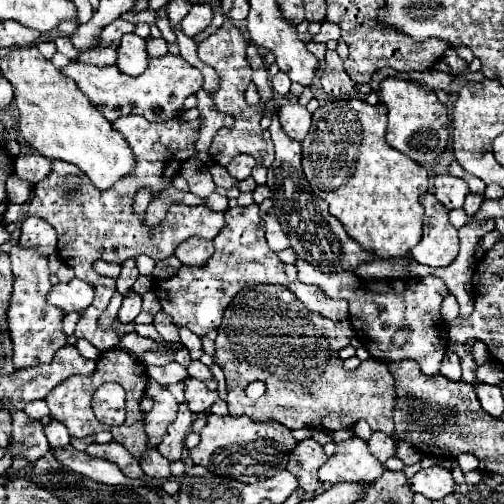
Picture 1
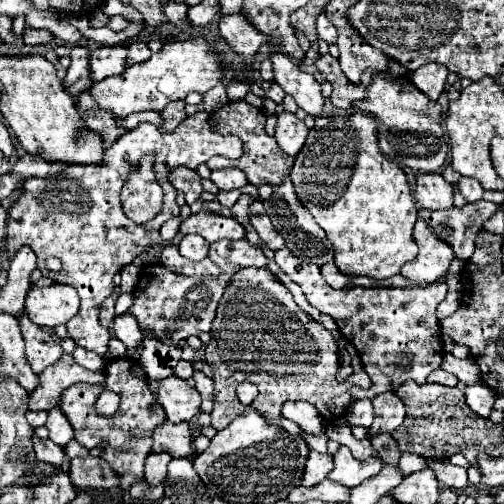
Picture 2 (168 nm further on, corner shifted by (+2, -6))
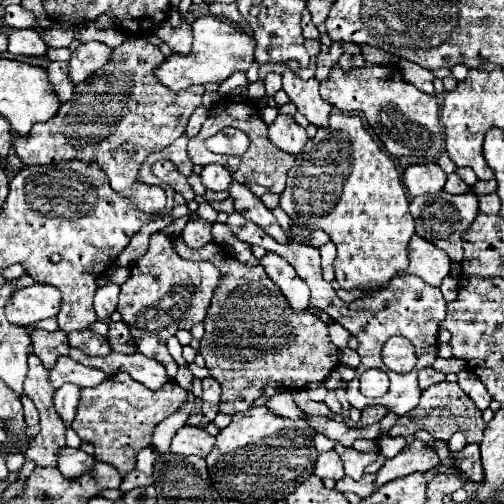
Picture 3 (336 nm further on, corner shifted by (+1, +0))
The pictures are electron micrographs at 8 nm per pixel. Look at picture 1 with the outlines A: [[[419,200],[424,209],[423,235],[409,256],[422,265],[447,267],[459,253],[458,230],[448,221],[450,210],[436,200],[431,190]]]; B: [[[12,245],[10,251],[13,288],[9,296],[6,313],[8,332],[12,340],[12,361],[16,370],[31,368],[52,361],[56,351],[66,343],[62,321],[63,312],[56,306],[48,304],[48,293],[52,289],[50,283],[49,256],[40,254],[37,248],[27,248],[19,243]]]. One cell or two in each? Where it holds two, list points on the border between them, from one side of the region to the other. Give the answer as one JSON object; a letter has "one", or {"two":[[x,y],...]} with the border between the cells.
{"A":"one","B":"one"}

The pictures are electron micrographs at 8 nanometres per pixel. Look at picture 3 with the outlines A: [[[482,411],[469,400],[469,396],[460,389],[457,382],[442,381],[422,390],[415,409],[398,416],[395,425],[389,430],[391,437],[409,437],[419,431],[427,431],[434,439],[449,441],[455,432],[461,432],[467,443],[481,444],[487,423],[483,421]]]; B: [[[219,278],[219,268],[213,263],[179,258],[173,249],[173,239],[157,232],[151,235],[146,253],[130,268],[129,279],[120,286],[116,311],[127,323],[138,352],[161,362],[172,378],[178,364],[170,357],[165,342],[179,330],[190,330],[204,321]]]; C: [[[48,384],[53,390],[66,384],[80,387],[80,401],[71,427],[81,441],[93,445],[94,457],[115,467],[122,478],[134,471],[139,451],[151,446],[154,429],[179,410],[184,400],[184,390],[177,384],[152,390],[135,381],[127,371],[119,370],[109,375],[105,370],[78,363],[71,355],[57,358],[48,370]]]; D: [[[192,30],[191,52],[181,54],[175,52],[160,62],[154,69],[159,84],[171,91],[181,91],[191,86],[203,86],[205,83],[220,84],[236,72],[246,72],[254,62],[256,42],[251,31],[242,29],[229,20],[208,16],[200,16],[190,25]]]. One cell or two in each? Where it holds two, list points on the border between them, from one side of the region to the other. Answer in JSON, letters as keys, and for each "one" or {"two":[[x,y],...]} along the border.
{"A":"one","B":"one","C":{"two":[[109,375],[99,384],[80,388]]},"D":"one"}

